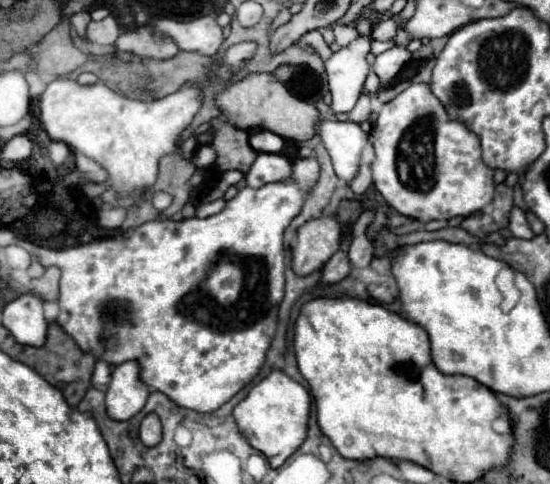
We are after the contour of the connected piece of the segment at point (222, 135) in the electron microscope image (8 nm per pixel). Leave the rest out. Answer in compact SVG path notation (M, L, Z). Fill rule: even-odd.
M218 118L212 120L212 130L214 130L212 148L218 152L218 162L214 172L220 174L230 168L248 172L258 156L258 152L248 144L248 132L238 130Z

